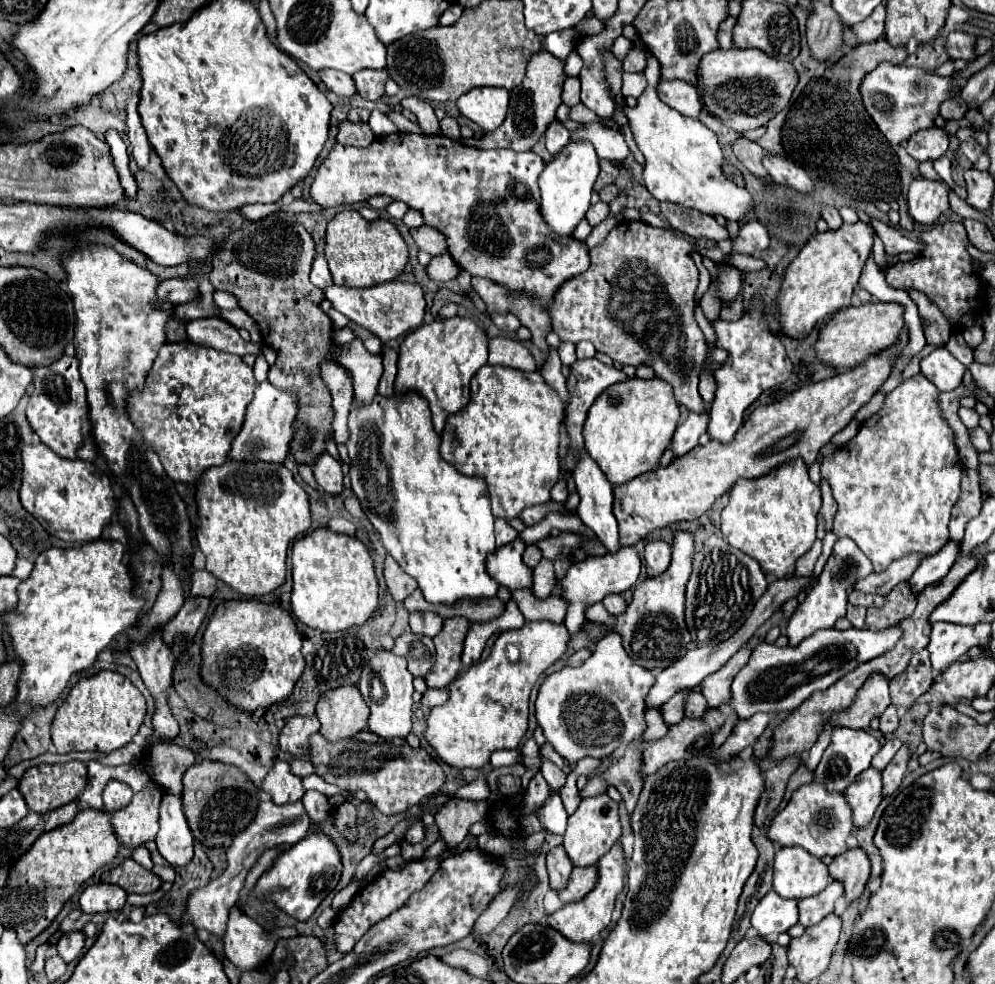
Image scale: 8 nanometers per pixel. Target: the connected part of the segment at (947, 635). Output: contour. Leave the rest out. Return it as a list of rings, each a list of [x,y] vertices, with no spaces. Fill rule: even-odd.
[[[950,622],[932,624],[928,652],[932,668],[936,672],[946,670],[952,662],[960,660],[974,646],[978,646],[978,638],[974,636],[972,626],[958,626]]]

